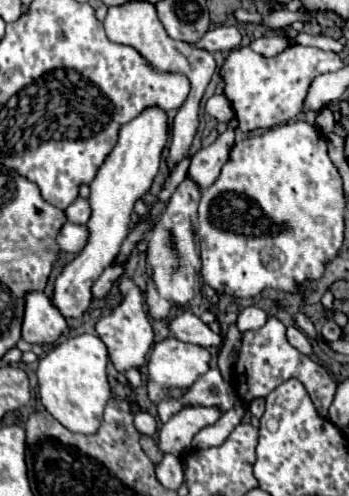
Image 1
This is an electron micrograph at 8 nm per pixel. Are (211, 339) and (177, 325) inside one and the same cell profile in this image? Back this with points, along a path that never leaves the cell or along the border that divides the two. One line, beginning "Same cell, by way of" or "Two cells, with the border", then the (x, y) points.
Same cell, by way of (196, 328)

